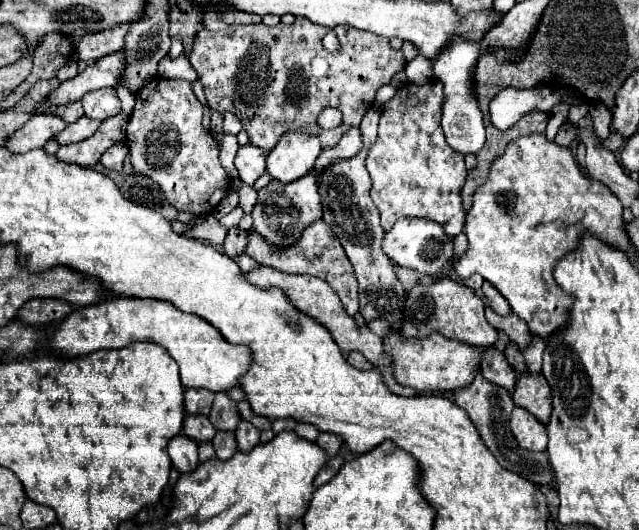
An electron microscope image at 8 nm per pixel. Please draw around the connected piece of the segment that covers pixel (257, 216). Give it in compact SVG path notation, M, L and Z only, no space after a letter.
M307 174L307 176L299 178L299 182L289 182L289 184L271 180L265 188L259 190L259 198L257 198L257 204L251 212L251 216L253 216L255 232L263 234L275 246L289 246L291 242L299 240L299 234L301 234L303 226L307 226L307 222L321 218L317 178L313 174Z

